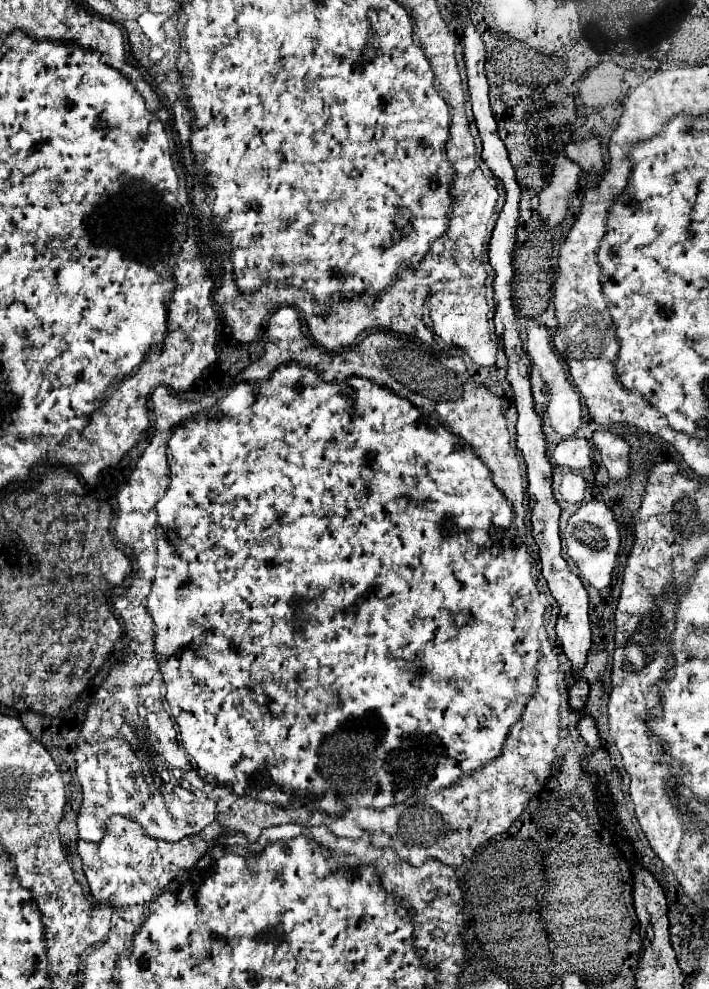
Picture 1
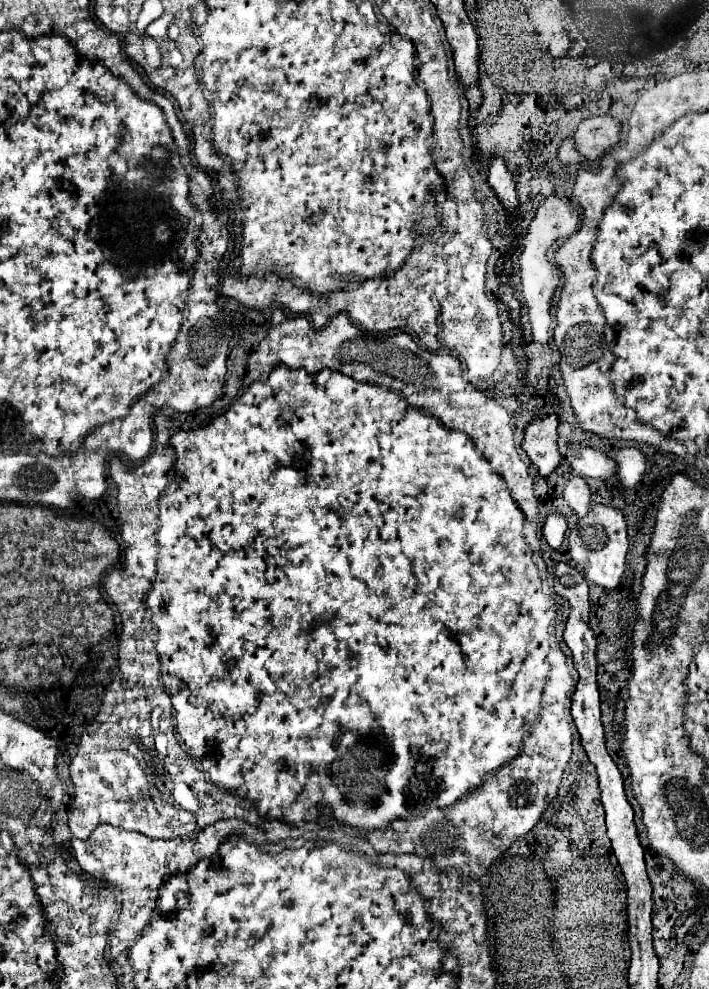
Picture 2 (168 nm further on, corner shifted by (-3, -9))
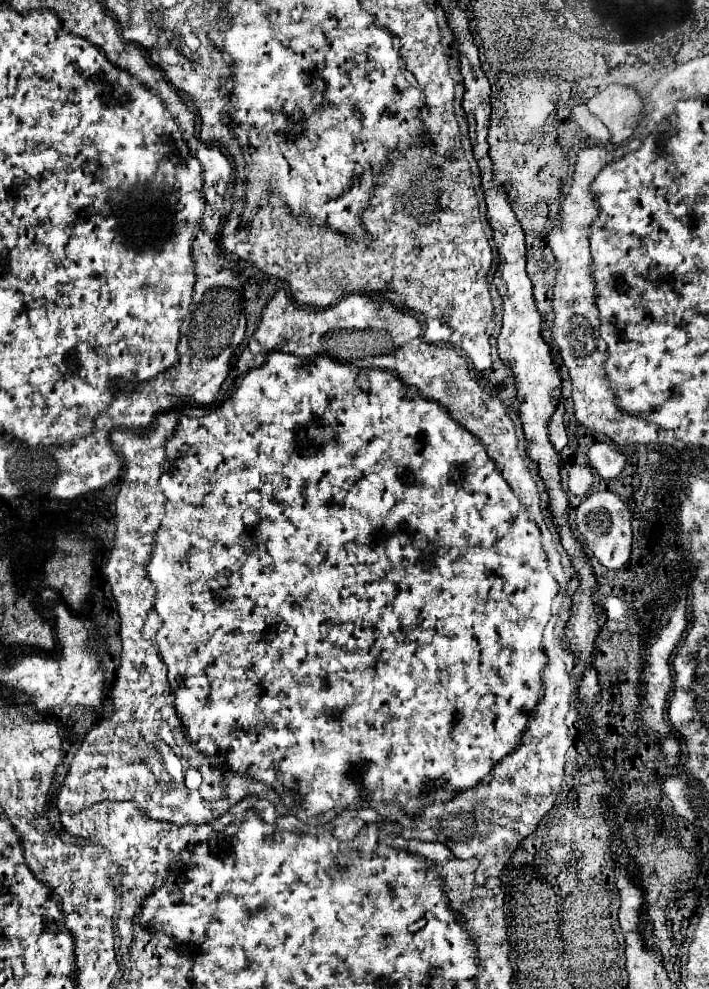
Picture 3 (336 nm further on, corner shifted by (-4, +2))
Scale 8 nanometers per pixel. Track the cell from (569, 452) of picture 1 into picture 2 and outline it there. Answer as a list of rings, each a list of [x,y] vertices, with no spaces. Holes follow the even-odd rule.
[[[584,448],[572,460],[572,470],[584,478],[608,480],[616,472],[616,462],[604,450]]]

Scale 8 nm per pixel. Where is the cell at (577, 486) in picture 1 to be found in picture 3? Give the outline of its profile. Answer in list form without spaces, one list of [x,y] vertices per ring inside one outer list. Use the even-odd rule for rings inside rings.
[[[573,465],[569,471],[569,491],[577,497],[587,495],[593,485],[593,473],[589,465]]]

